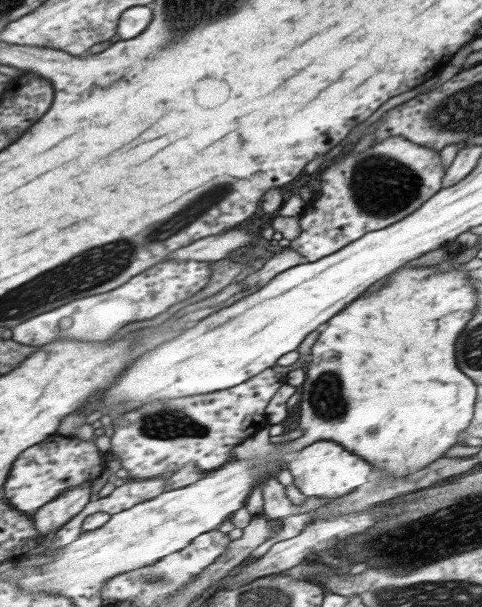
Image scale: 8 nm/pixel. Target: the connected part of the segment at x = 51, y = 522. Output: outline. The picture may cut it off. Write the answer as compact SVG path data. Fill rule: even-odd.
M87 482L81 486L75 486L71 490L61 494L60 497L41 507L34 515L35 526L42 538L57 532L63 528L69 520L73 520L85 506L91 502L93 484Z

